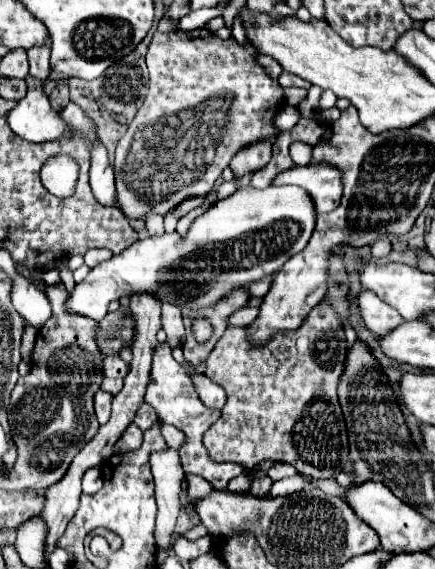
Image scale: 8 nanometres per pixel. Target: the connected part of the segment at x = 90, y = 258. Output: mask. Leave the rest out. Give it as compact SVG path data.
M90 250L90 252L84 254L84 262L86 262L90 268L94 268L94 266L98 266L100 262L110 260L110 258L112 258L112 252L110 252L110 250Z

